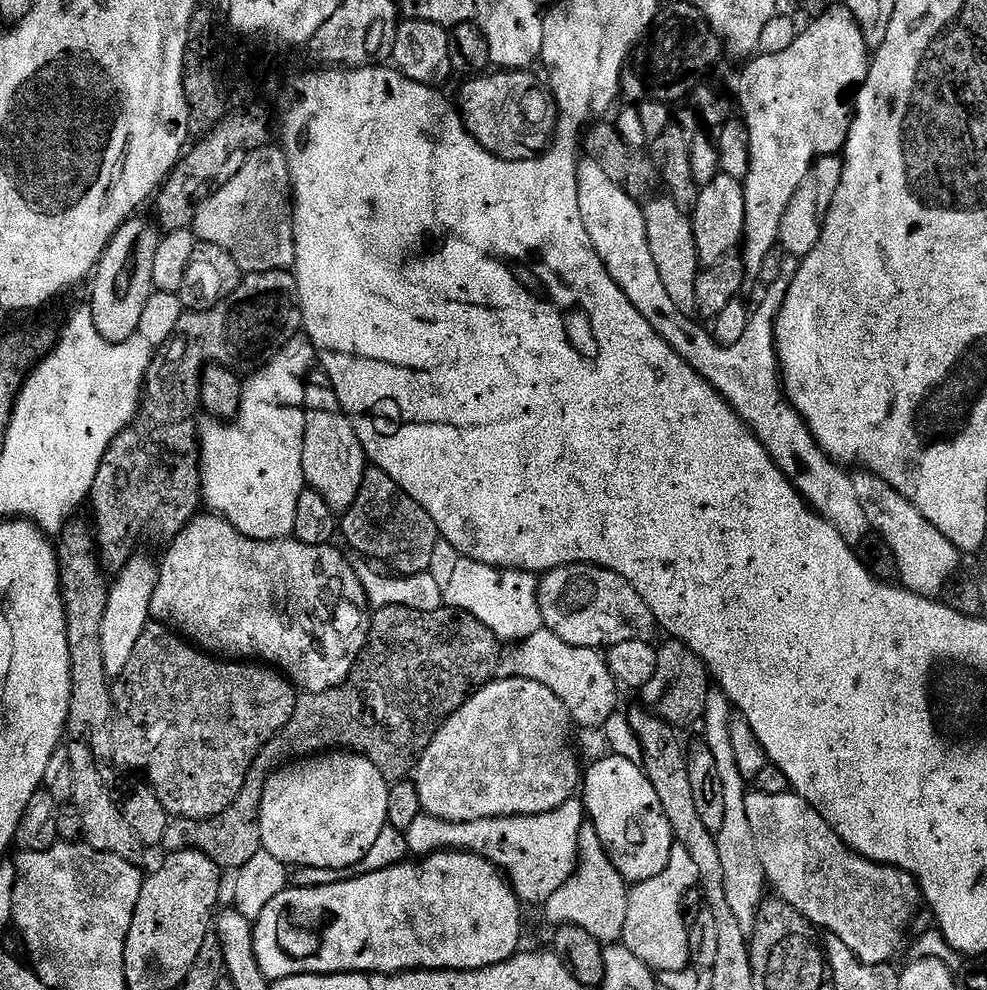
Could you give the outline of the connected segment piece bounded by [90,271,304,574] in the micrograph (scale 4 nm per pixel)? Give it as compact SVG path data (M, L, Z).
M250 272L241 279L238 290L224 299L223 304L201 312L184 311L174 326L174 334L163 345L161 354L153 355L148 367L146 391L140 402L135 420L123 428L106 450L94 478L90 493L94 543L98 559L109 573L117 574L126 562L137 555L143 540L171 542L201 511L202 482L200 481L200 441L198 419L200 406L200 373L209 364L220 364L237 374L260 371L265 364L283 350L301 331L304 319L300 309L300 295L296 277L287 272Z

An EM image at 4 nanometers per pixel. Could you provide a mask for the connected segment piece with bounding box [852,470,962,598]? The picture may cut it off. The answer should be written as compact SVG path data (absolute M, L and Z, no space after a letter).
M860 470L860 473L852 476L852 481L854 491L858 493L858 502L868 519L869 529L882 537L890 550L894 550L899 583L919 596L939 597L957 575L956 567L962 560L962 553L946 537L938 534L938 530L934 530L926 518L922 518L918 506L898 494L898 490L894 490L894 486L890 486L882 477Z

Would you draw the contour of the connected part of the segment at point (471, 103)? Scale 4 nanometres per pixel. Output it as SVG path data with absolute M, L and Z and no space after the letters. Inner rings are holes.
M496 70L491 74L481 74L469 79L460 92L458 111L464 120L464 128L483 148L499 160L535 160L551 145L556 135L558 104L549 89L528 70Z

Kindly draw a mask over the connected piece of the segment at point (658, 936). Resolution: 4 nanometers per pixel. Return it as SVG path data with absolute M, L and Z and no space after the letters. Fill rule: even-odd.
M673 843L670 862L662 874L641 884L632 884L628 894L626 926L623 947L634 954L647 968L659 974L662 972L683 972L690 964L688 945L689 921L684 921L684 895L700 883L698 866L690 859L690 854L682 845Z

